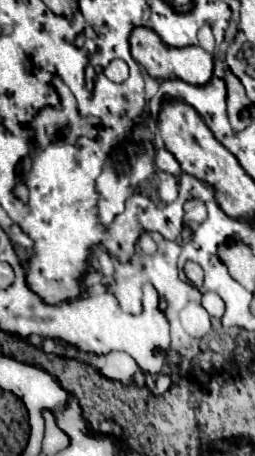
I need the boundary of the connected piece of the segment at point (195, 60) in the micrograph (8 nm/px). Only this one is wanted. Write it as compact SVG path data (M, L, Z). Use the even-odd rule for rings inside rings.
M134 28L130 40L130 52L132 58L136 62L140 62L148 74L156 80L164 80L164 78L180 78L188 84L196 84L202 86L210 80L212 76L212 66L214 66L214 58L212 54L208 54L206 50L202 50L200 46L188 46L188 48L168 48L162 44L162 40L156 36L156 32L152 32L152 28Z

